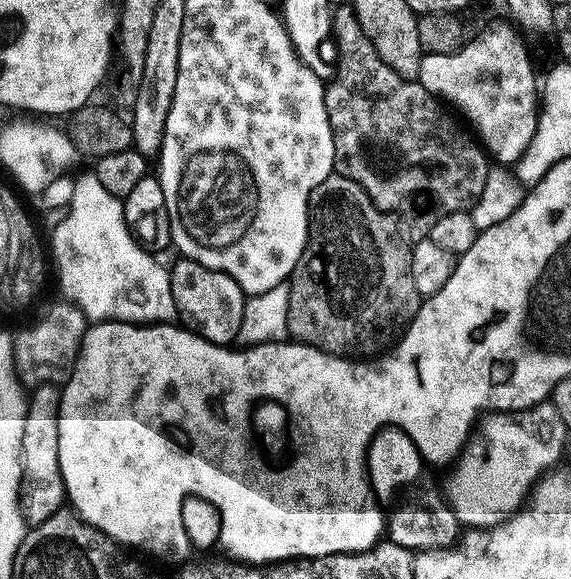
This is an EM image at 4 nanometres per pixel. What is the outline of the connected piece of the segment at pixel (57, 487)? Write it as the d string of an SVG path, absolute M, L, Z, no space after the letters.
M44 385L38 389L35 398L31 398L25 418L25 434L21 434L21 454L23 455L23 477L19 486L19 513L24 525L34 526L45 522L53 513L58 512L65 504L63 475L57 442L59 441L59 402L61 392L54 385Z

